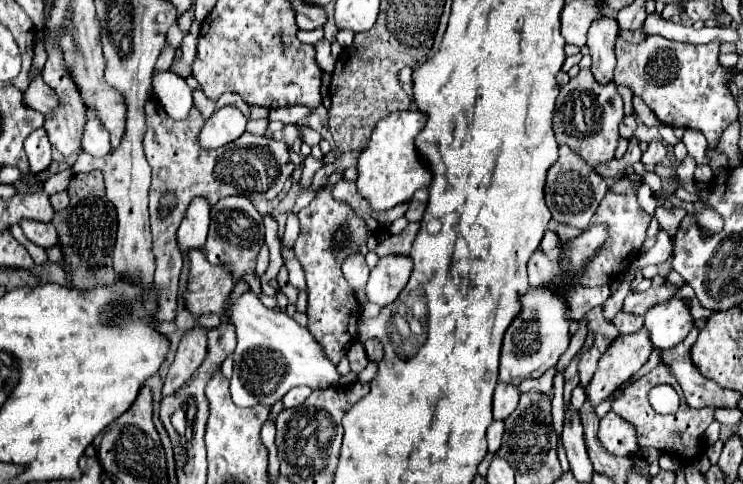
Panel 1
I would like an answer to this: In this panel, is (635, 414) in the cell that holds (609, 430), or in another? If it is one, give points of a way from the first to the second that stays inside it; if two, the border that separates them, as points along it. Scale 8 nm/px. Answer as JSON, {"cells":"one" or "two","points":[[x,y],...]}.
{"cells":"two","points":[[611,411],[613,413],[618,414],[618,416],[624,418],[625,421],[628,421],[629,425],[634,425],[636,427],[637,441],[641,447]]}

